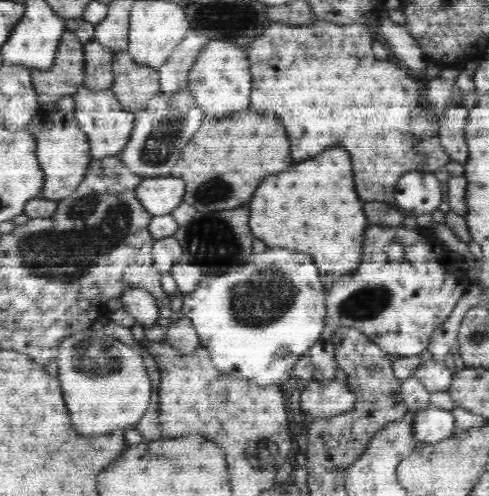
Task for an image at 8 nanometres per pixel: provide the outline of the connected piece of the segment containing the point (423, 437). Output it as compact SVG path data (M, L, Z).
M433 406L418 411L416 419L413 420L413 437L416 442L436 444L440 440L452 437L457 431L454 414Z

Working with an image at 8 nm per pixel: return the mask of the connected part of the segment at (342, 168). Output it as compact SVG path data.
M328 148L312 160L298 162L290 170L268 176L250 200L252 234L270 248L294 248L314 256L318 270L348 274L361 264L362 234L368 222L354 190L350 156L344 148Z

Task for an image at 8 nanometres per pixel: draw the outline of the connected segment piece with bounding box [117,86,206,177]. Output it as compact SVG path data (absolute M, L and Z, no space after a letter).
M187 86L176 93L158 92L152 96L147 107L135 113L130 144L126 144L126 148L117 154L124 161L125 167L144 177L170 175L182 149L190 143L206 116L196 106L196 100Z

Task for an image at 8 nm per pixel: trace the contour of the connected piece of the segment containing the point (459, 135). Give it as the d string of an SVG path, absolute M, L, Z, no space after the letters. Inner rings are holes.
M450 104L439 120L439 140L451 160L465 165L469 150L465 136L465 126L469 110L461 104Z

